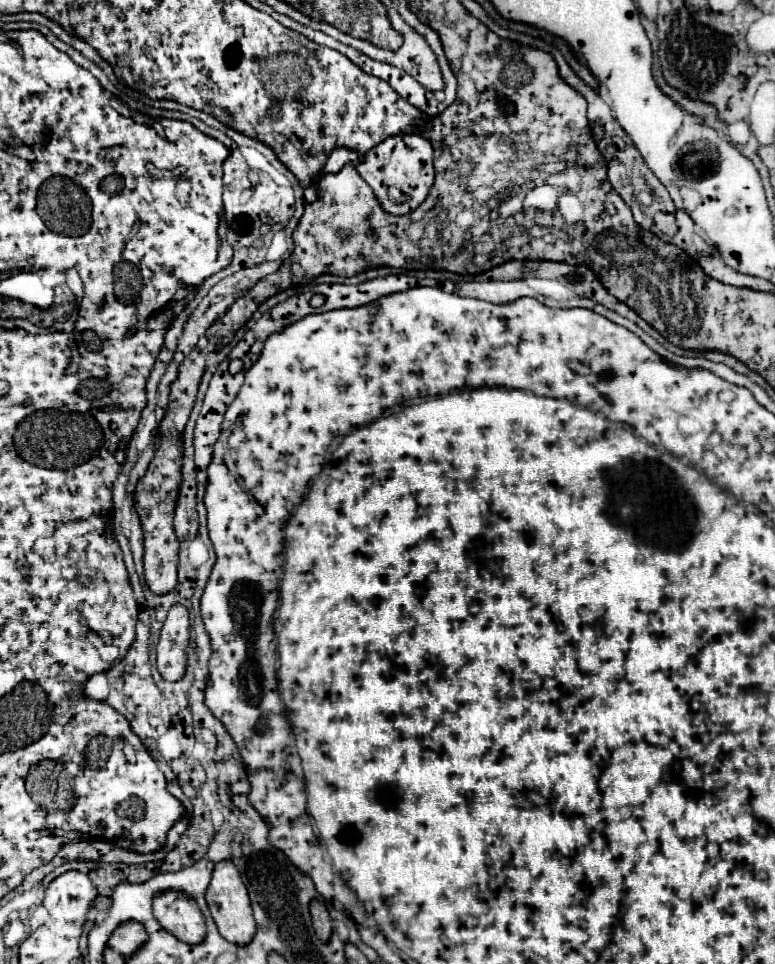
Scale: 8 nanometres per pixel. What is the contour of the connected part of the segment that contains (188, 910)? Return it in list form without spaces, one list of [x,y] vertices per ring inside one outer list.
[[[162,891],[152,899],[158,923],[184,943],[200,943],[206,935],[206,923],[196,901],[182,891]]]

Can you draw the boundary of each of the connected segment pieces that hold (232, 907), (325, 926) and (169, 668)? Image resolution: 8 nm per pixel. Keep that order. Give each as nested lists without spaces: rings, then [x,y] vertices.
[[[230,859],[220,861],[214,871],[212,871],[212,879],[208,883],[208,891],[206,891],[206,903],[208,909],[218,925],[218,931],[224,939],[238,943],[238,945],[246,945],[250,943],[254,931],[256,931],[256,921],[252,915],[252,907],[250,907],[250,899],[248,899],[248,891],[240,879],[238,869],[234,867],[234,863]]]
[[[312,899],[312,903],[310,903],[310,915],[312,915],[312,927],[314,927],[316,935],[322,941],[328,941],[330,933],[332,933],[332,919],[328,915],[326,905],[322,901],[318,901],[318,899]]]
[[[160,633],[158,671],[166,681],[178,681],[186,673],[190,633]]]

